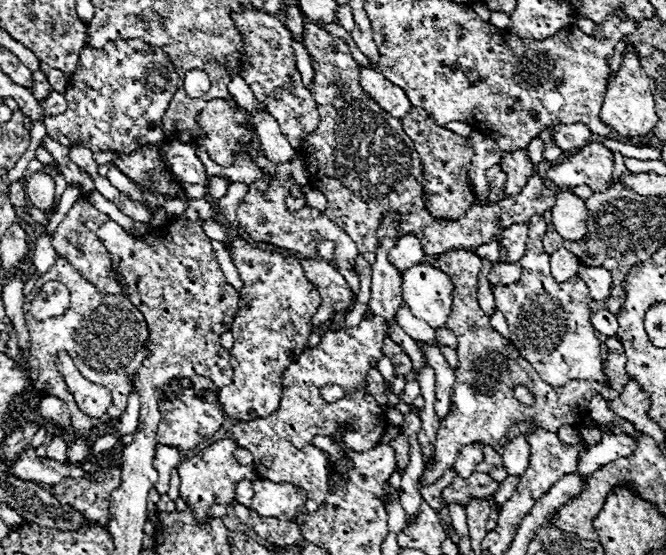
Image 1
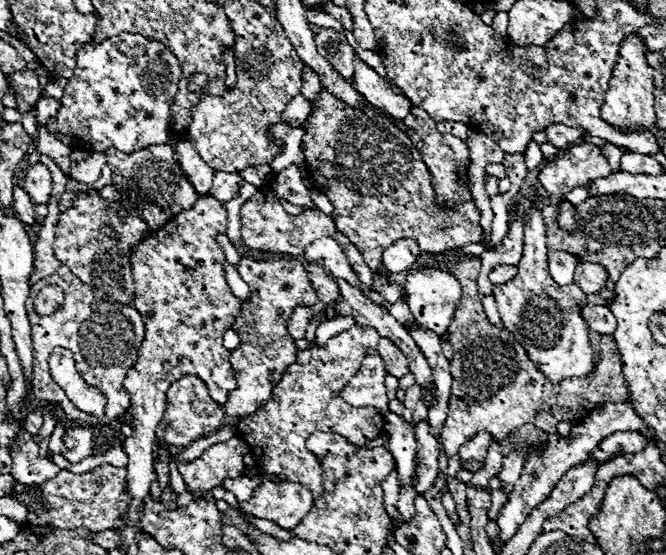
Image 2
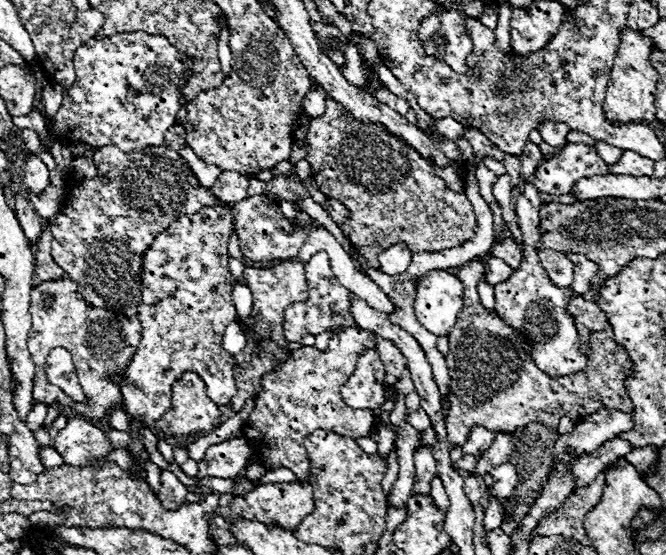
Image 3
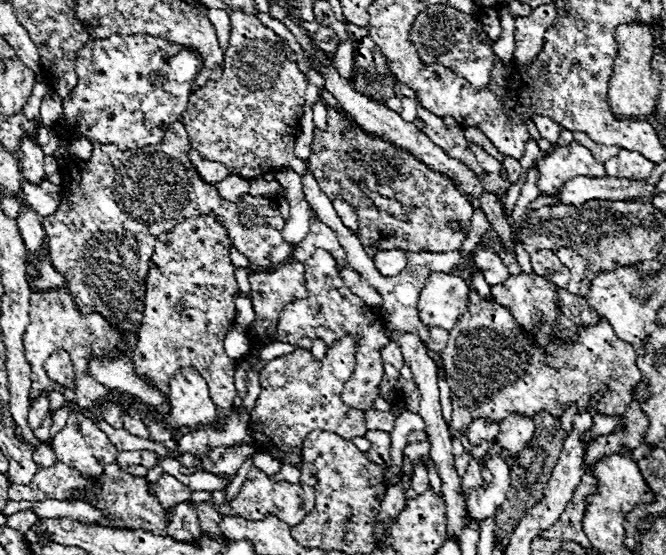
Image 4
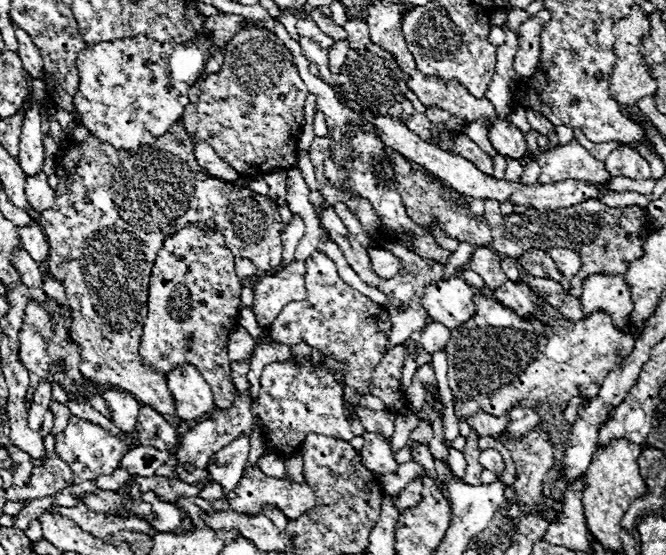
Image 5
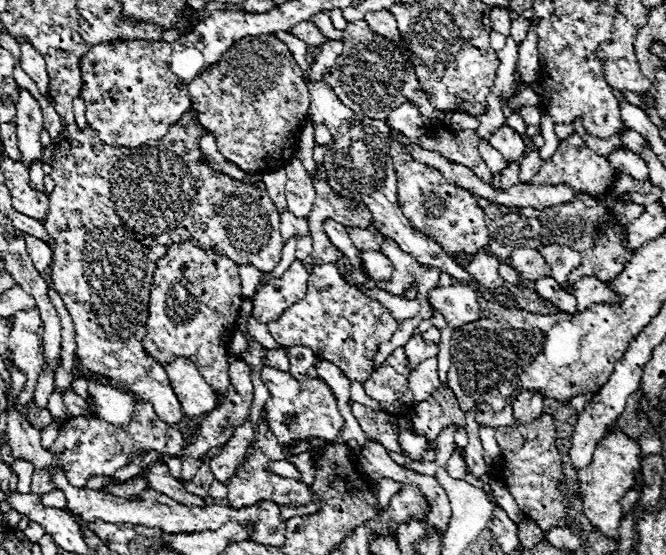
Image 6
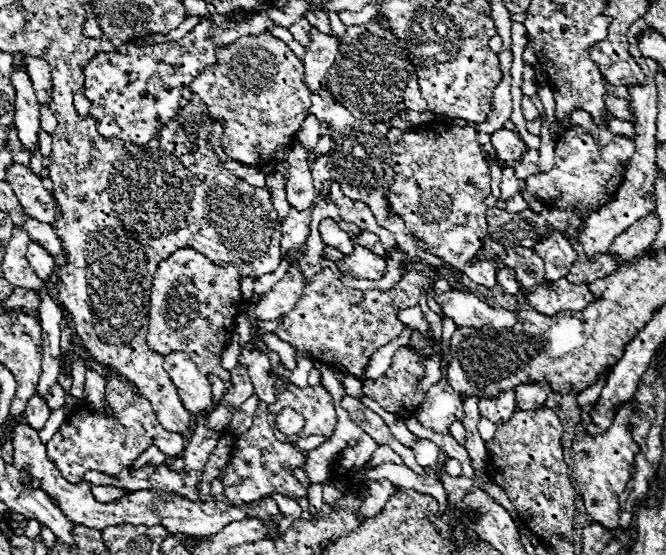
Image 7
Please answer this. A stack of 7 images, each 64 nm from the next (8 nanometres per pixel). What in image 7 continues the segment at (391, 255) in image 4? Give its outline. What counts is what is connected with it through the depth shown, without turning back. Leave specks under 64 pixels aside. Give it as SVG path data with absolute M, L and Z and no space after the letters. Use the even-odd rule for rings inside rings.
M354 244L352 254L344 254L344 258L336 262L336 266L342 274L358 280L378 280L386 272L386 260L360 244Z

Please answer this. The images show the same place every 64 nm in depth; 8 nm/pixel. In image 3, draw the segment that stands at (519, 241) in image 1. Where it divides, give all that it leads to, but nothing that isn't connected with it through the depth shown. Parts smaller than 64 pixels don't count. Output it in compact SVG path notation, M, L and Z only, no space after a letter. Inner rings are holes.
M506 238L504 242L500 242L500 244L494 244L492 246L492 250L490 250L496 258L500 258L500 260L504 260L510 268L520 268L520 260L522 260L522 252L520 252L520 248L518 248L518 244L512 240L512 238Z

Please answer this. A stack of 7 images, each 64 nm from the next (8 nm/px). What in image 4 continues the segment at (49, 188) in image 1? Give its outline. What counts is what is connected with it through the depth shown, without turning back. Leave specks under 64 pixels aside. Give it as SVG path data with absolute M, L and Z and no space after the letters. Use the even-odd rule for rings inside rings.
M38 128L30 130L22 136L20 156L18 156L22 176L32 184L38 184L42 178L46 178L46 174L44 174L44 152L38 146L38 140L34 138L36 134L38 134Z

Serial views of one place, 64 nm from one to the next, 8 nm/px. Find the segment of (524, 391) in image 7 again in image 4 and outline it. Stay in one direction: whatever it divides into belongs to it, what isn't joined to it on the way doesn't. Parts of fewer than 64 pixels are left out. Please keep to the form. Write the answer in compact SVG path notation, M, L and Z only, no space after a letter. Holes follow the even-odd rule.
M508 416L508 420L502 422L500 436L496 442L504 446L512 456L524 448L524 444L534 436L534 418L528 416Z

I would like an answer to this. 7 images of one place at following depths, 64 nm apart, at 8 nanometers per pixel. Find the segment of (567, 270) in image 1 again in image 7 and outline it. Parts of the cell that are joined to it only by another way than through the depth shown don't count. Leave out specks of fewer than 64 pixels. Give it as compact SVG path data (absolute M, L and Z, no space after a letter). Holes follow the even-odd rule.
M516 246L510 252L496 256L496 264L498 268L512 268L512 272L516 272L516 280L520 280L520 286L526 290L532 290L546 280L542 258L528 248Z

